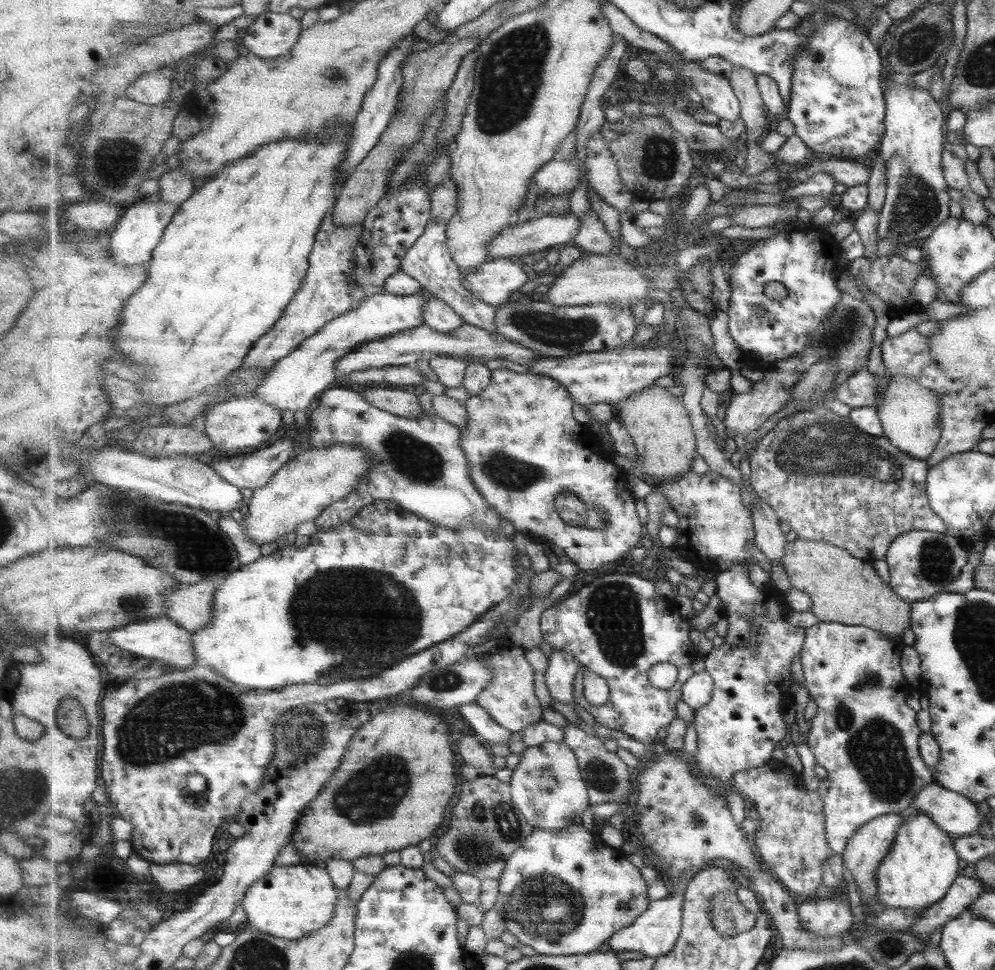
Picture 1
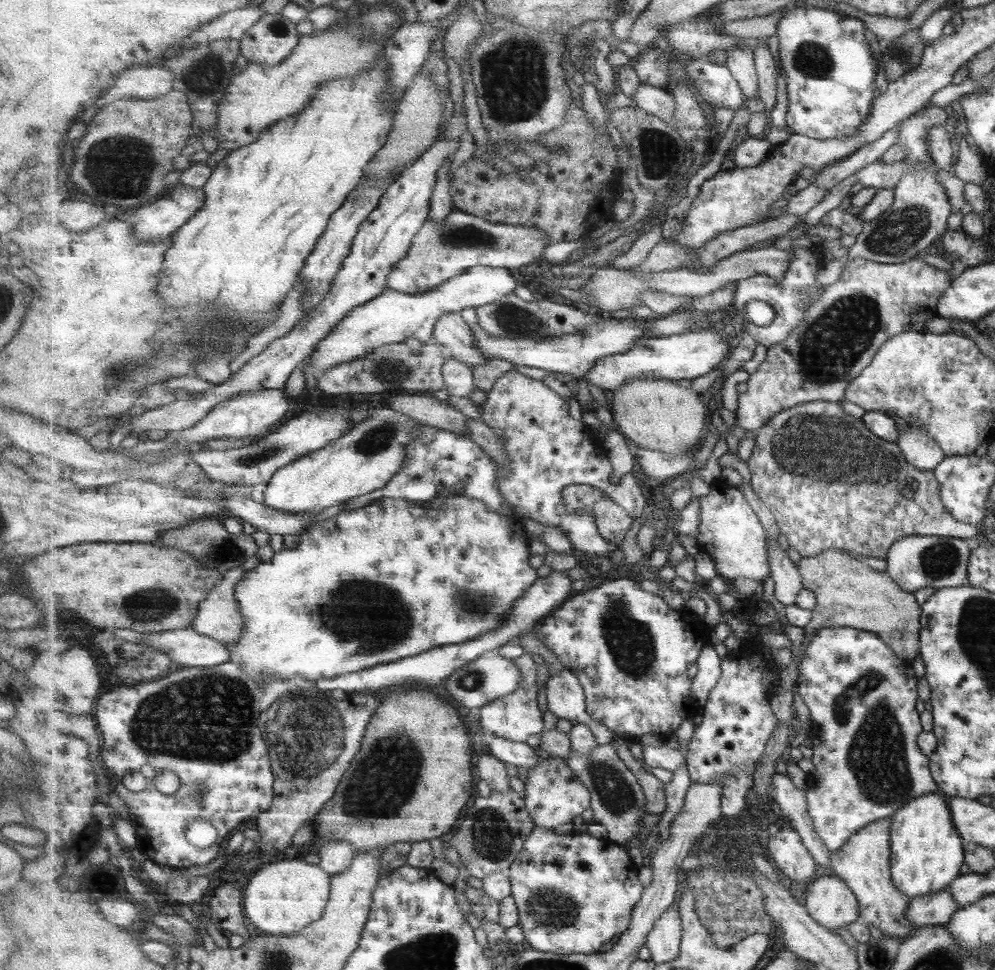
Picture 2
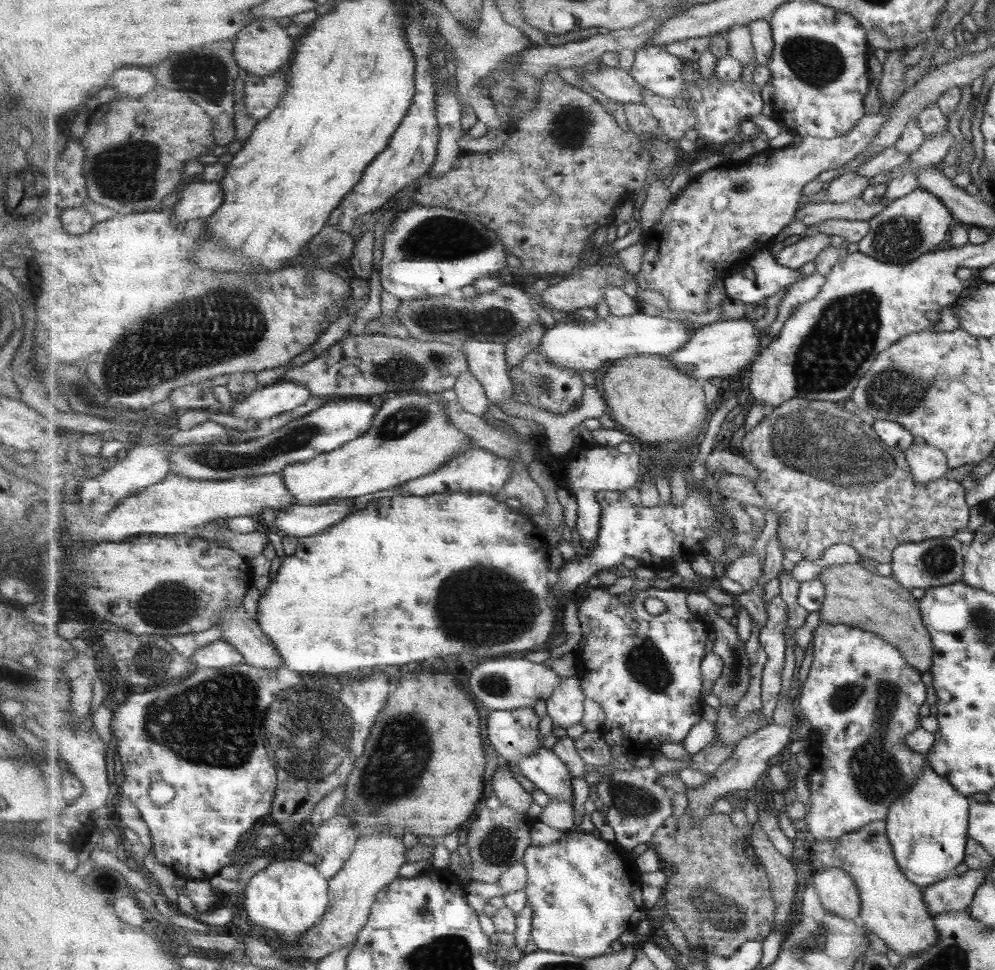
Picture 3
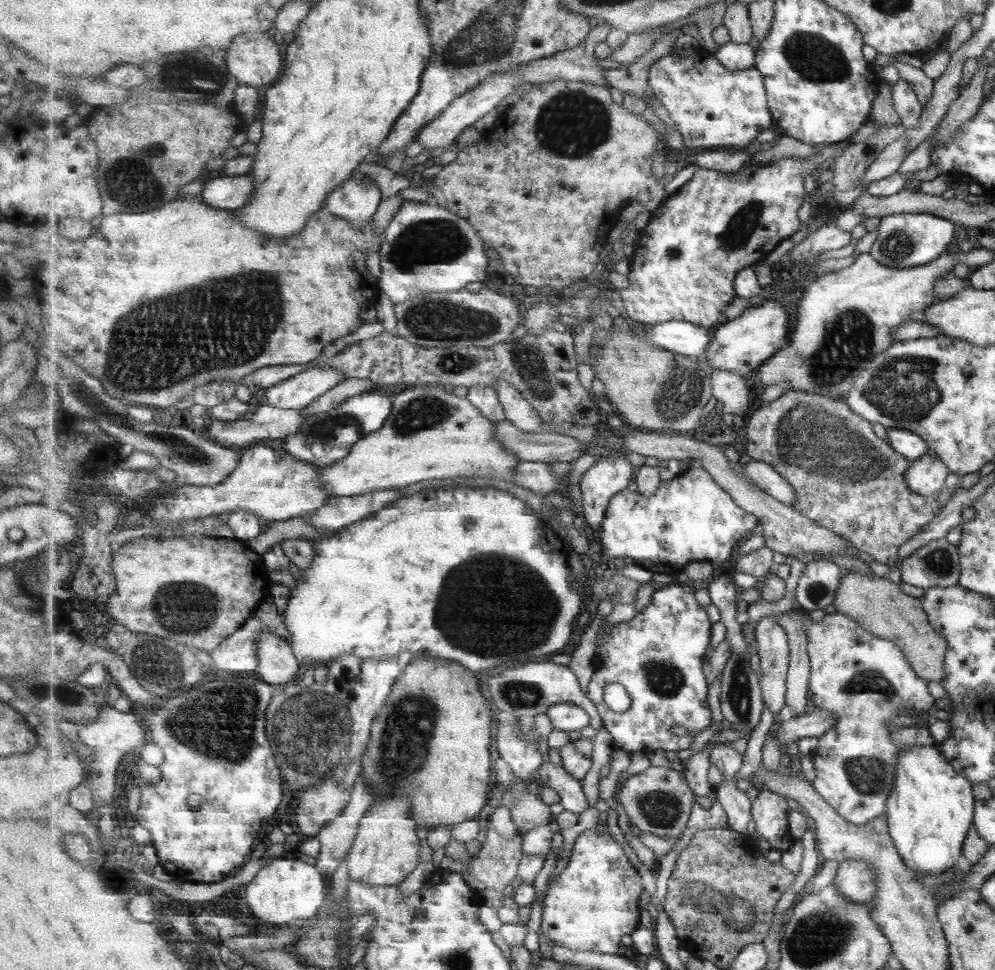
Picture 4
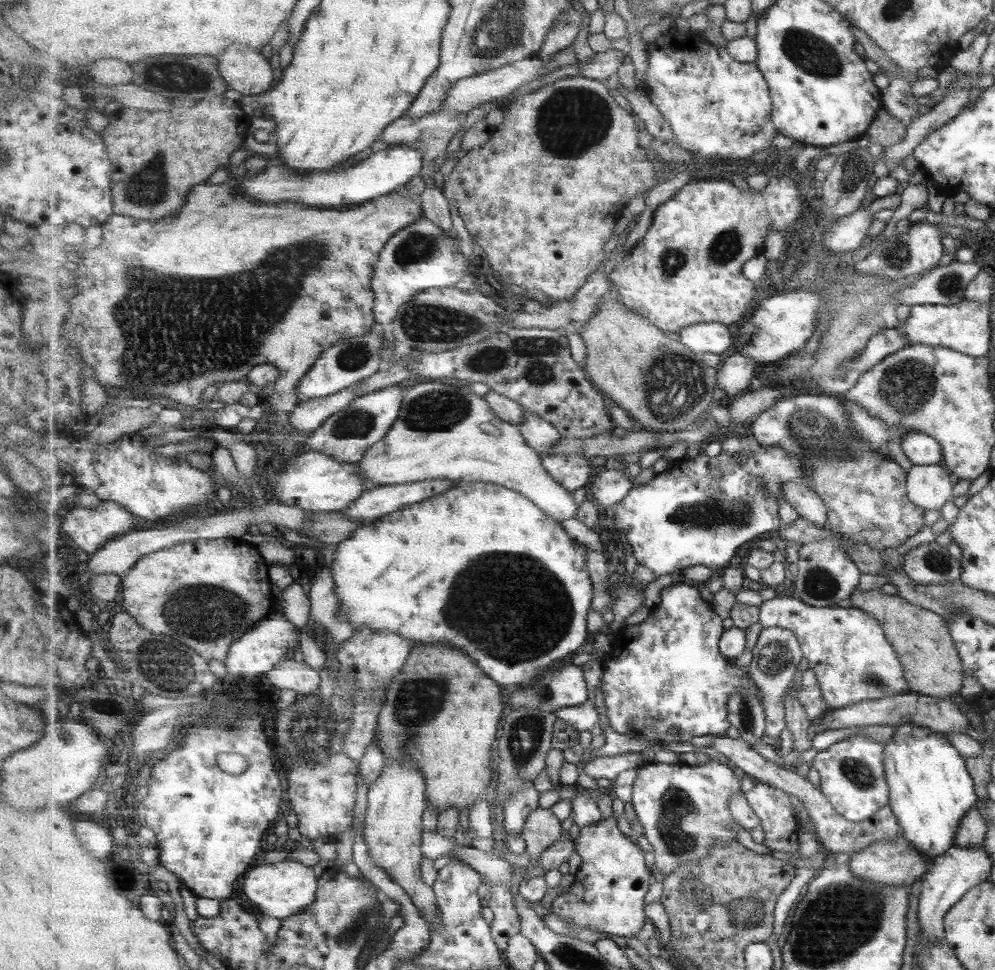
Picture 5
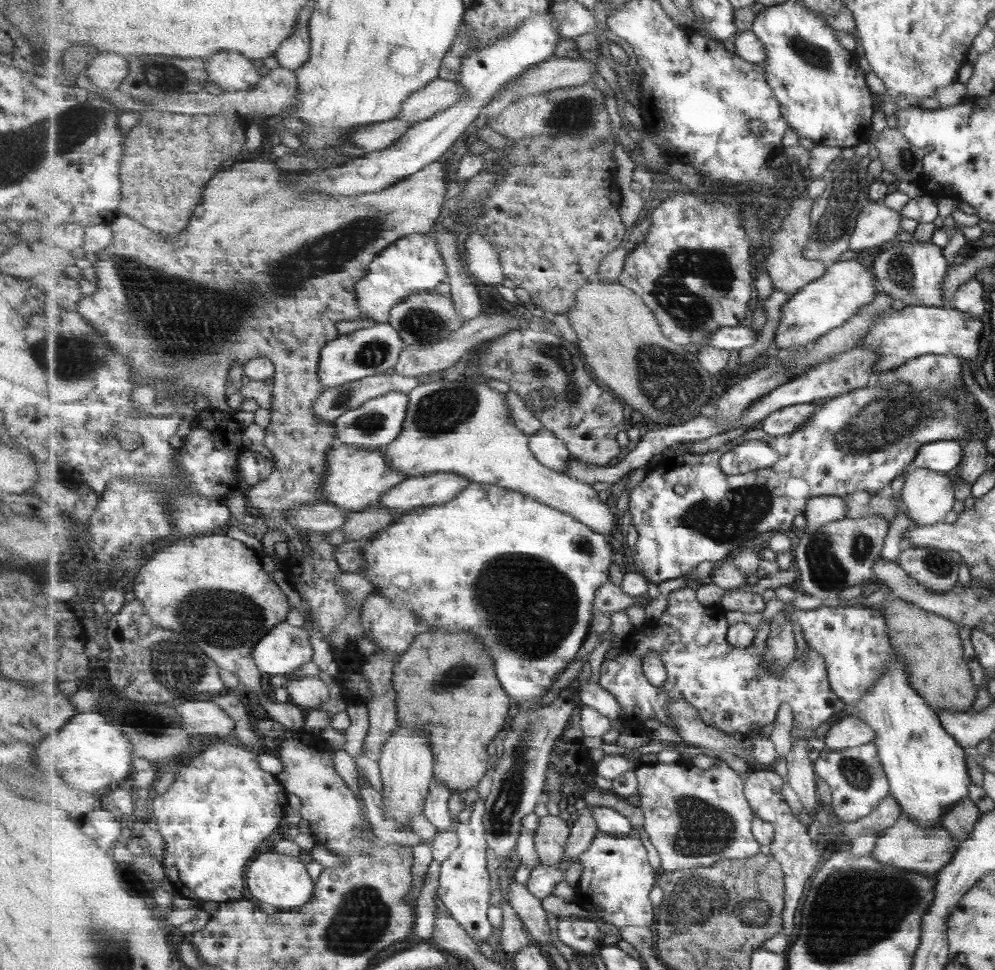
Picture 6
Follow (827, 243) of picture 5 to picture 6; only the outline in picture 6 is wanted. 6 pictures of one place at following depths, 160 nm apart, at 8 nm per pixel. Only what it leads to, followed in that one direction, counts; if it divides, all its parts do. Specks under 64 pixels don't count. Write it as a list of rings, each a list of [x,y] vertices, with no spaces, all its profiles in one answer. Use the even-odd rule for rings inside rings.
[[[871,201],[856,214],[851,231],[850,250],[862,251],[879,246],[891,240],[903,231],[898,227],[901,214],[883,205],[883,202]]]

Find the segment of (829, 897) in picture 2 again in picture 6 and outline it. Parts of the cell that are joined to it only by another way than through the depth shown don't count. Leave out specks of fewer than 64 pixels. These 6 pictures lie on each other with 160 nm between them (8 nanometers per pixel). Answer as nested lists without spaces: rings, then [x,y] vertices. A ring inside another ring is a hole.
[[[901,814],[896,823],[883,831],[875,840],[870,854],[885,866],[908,870],[915,874],[934,876],[939,869],[951,862],[959,842],[941,826],[919,826],[907,814]]]

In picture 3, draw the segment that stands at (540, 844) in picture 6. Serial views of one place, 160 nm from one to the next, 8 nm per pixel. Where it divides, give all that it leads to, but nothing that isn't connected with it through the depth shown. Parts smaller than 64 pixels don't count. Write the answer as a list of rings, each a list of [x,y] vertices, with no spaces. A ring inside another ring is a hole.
[[[505,762],[500,763],[493,773],[492,788],[501,804],[506,804],[520,813],[526,813],[531,808],[533,796],[515,780]]]

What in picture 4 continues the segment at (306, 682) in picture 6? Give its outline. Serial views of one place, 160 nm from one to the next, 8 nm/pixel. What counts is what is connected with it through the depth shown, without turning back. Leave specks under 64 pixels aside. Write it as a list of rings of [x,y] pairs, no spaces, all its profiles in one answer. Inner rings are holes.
[[[267,630],[259,636],[258,659],[258,677],[280,688],[298,682],[303,671],[290,643]]]

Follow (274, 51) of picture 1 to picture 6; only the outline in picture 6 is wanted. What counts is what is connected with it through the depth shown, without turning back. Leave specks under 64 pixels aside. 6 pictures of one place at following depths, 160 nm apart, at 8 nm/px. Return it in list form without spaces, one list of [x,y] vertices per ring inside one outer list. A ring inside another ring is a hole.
[[[237,50],[225,51],[213,55],[205,59],[205,62],[207,65],[207,72],[209,72],[209,78],[211,78],[211,83],[216,84],[223,92],[249,92],[249,90],[257,88],[257,85],[261,83],[262,77],[253,59],[243,57]]]

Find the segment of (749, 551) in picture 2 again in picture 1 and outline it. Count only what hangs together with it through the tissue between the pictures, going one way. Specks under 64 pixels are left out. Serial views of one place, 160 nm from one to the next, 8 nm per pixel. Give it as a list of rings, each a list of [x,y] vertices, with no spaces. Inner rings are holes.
[[[708,470],[706,473],[702,475],[696,473],[686,473],[682,478],[678,478],[677,480],[672,480],[668,482],[661,483],[661,488],[658,492],[665,495],[667,499],[669,499],[669,503],[671,503],[671,507],[676,511],[676,515],[679,519],[679,524],[676,528],[677,531],[677,540],[673,543],[672,547],[668,549],[668,552],[675,552],[675,554],[680,555],[681,558],[684,558],[687,561],[690,561],[695,565],[697,571],[709,571],[709,573],[715,574],[718,576],[720,573],[727,572],[727,570],[731,570],[733,566],[747,566],[750,565],[751,556],[747,553],[747,544],[749,542],[756,542],[756,533],[755,533],[755,522],[753,521],[753,512],[752,510],[748,510],[743,506],[743,498],[741,498],[741,492],[739,492],[739,487],[735,484],[730,478],[723,476],[721,473]]]

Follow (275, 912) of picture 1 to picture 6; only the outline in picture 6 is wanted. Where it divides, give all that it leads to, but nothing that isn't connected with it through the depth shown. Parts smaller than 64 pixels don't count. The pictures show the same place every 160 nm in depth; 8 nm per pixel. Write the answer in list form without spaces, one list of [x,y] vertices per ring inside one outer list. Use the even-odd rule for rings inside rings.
[[[274,850],[259,852],[257,860],[247,872],[247,888],[259,902],[266,902],[276,911],[295,911],[306,905],[314,896],[316,882],[311,880],[307,866],[298,857],[276,853]]]

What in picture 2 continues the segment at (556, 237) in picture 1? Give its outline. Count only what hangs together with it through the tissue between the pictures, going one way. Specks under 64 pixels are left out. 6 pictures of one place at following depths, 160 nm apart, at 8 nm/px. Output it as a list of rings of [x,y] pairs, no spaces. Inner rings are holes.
[[[454,210],[443,222],[428,218],[408,255],[389,275],[388,288],[405,294],[425,294],[476,266],[521,268],[539,262],[548,245],[546,240],[548,236],[541,229],[489,222],[466,211]]]

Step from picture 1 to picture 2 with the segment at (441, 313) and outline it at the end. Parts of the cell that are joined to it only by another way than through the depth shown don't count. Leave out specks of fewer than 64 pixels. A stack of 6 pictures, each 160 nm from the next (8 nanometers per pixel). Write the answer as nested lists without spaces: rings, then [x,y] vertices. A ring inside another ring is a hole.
[[[447,313],[440,317],[434,328],[434,338],[449,355],[466,362],[473,370],[489,359],[478,350],[473,331],[460,313]]]

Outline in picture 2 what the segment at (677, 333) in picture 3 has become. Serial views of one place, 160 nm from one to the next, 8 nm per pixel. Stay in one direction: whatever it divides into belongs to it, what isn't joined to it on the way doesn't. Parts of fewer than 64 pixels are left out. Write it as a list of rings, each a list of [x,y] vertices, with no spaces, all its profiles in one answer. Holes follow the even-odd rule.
[[[468,308],[459,312],[465,322],[469,323],[476,338],[478,350],[489,359],[502,358],[507,362],[531,368],[542,368],[543,370],[571,375],[576,379],[585,378],[587,373],[593,370],[601,357],[609,357],[619,353],[625,353],[633,345],[638,344],[639,339],[652,337],[647,328],[641,326],[642,321],[638,319],[615,319],[606,316],[599,324],[586,326],[582,332],[577,334],[564,334],[557,338],[544,338],[543,340],[514,339],[490,335],[480,325],[479,315],[476,308]]]

